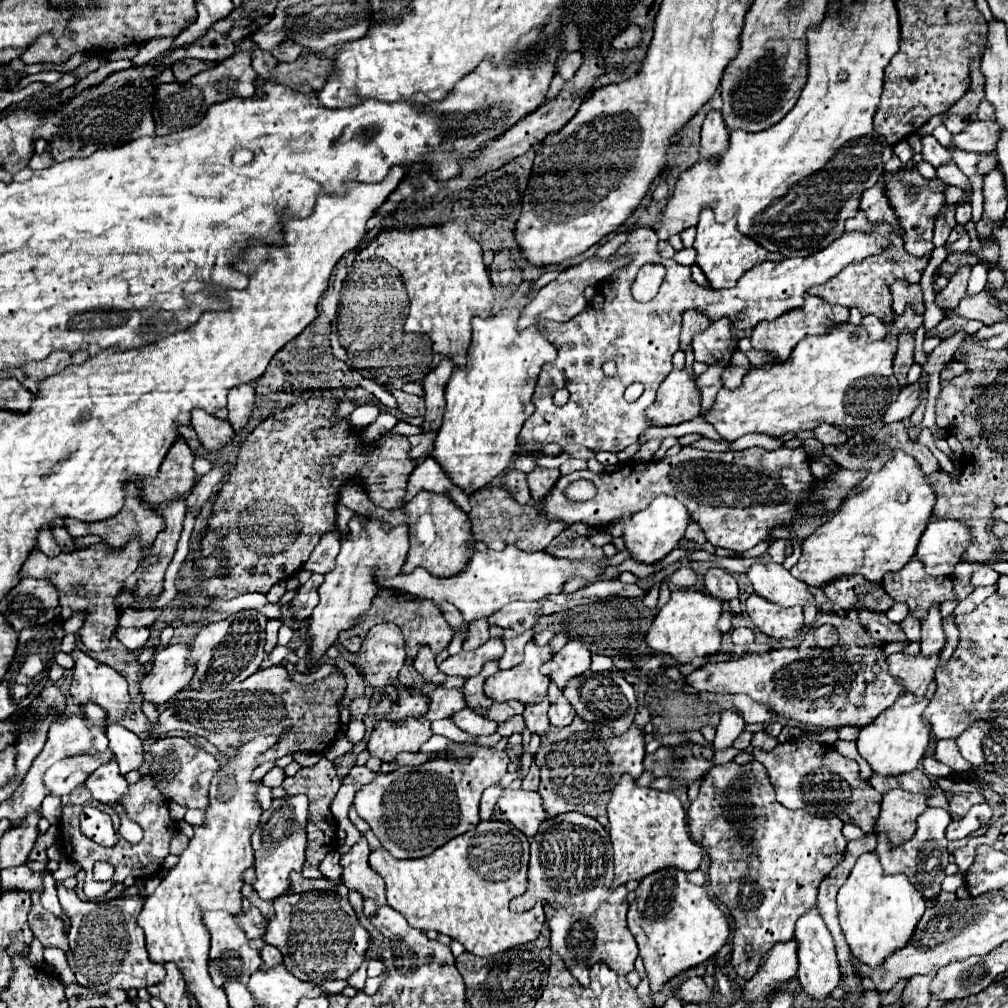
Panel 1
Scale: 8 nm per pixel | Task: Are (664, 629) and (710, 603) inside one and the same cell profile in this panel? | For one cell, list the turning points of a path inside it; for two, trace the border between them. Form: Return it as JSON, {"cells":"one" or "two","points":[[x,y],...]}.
{"cells":"one","points":[[673,626]]}

